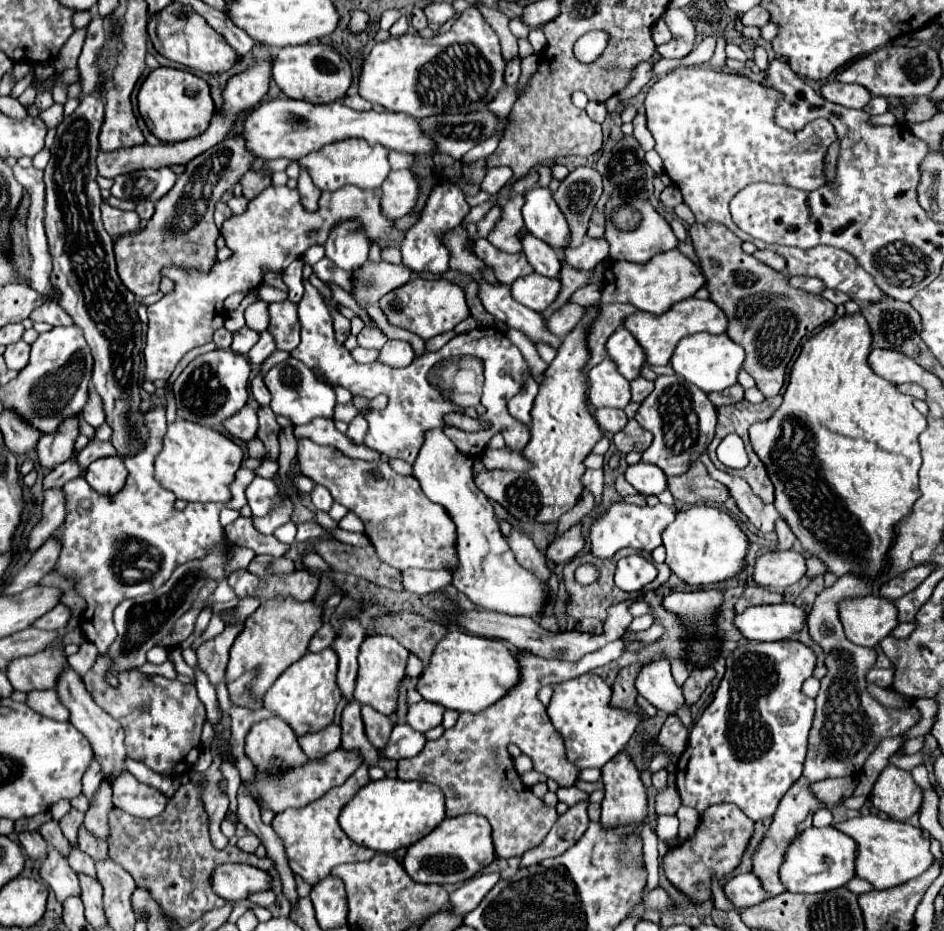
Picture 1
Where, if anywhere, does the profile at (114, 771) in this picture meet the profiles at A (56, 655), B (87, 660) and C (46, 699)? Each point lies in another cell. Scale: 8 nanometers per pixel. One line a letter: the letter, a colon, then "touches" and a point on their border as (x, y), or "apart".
A: touches (59, 676)
B: touches (74, 671)
C: touches (63, 704)

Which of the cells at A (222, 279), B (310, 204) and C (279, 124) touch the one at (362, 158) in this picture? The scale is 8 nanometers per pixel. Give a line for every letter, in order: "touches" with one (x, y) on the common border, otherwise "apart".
A: touches (351, 184)
B: touches (311, 179)
C: touches (343, 140)

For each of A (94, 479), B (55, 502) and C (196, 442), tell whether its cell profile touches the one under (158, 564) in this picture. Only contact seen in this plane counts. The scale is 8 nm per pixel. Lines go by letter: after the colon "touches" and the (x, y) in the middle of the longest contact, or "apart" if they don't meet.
A: touches (113, 494)
B: touches (65, 510)
C: touches (154, 467)

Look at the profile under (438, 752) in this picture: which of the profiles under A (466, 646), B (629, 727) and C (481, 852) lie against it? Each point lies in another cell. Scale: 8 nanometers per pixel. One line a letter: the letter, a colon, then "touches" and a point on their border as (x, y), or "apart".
A: touches (503, 696)
B: touches (562, 739)
C: touches (486, 820)

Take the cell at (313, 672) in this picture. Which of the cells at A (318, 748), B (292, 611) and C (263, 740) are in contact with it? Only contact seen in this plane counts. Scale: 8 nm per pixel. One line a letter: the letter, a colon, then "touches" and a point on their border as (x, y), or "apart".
A: touches (314, 731)
B: touches (282, 672)
C: touches (287, 723)

